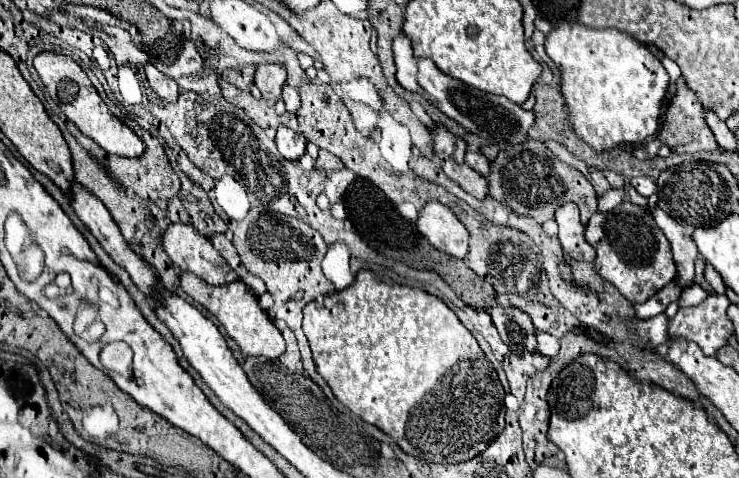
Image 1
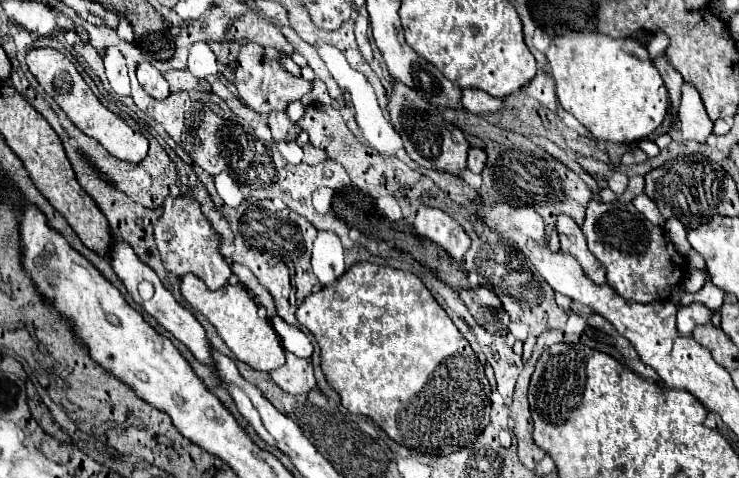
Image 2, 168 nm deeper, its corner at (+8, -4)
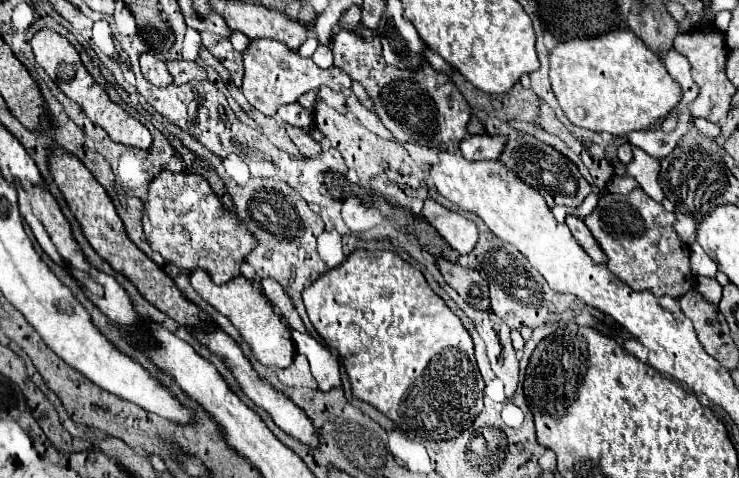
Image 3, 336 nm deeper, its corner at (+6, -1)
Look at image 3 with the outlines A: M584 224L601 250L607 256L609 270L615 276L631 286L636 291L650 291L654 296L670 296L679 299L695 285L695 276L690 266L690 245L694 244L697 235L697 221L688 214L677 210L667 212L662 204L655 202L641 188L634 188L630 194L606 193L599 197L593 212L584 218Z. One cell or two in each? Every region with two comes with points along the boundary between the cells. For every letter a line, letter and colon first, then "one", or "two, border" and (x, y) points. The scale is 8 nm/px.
A: two, border (674, 212), (676, 220), (673, 227), (677, 235), (688, 247)

